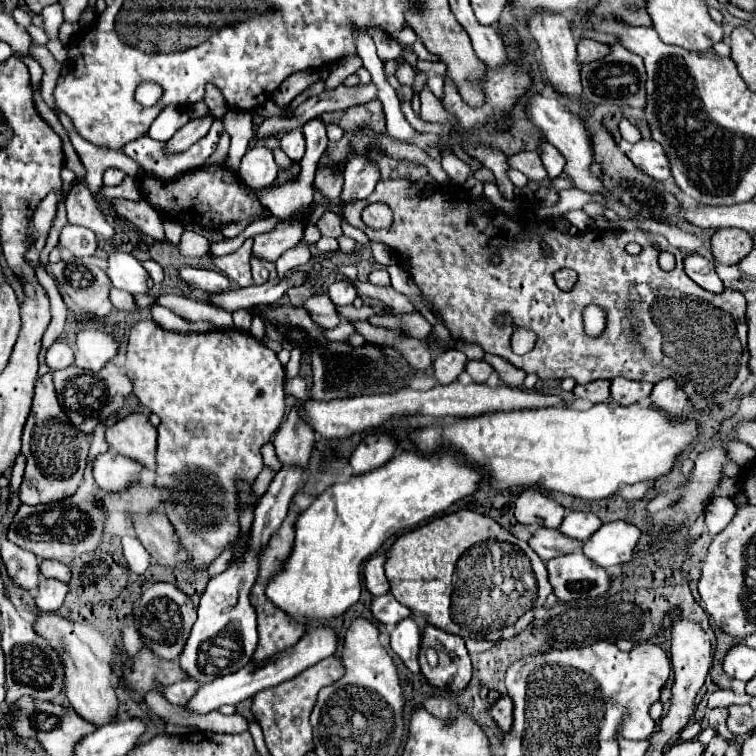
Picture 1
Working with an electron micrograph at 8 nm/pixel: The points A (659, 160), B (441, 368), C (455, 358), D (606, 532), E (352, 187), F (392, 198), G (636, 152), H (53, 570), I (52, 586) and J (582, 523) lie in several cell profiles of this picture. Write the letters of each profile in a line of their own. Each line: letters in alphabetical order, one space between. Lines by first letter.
A G
B C
D
E
F
H
I
J

